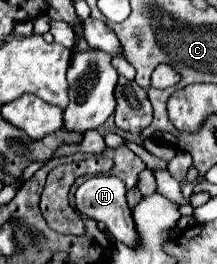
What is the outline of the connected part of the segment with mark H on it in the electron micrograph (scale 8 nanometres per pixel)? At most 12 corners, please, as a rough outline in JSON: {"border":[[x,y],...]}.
{"border":[[85,180],[75,208],[101,220],[117,242],[137,244],[125,182]]}

